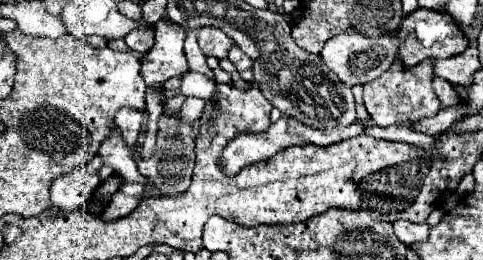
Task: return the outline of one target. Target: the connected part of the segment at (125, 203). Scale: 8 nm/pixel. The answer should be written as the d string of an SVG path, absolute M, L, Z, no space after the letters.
M115 194L107 206L107 210L101 214L103 220L119 220L127 214L131 214L139 204L139 198L133 198L133 196L123 196L123 194Z

